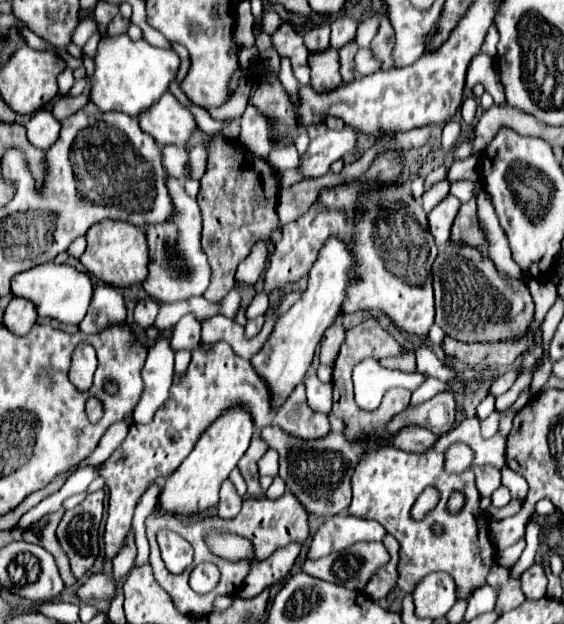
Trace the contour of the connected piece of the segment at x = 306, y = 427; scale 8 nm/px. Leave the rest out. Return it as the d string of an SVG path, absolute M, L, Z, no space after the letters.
M219 341L213 345L211 351L193 351L191 365L185 377L173 379L173 387L169 399L157 409L155 417L147 425L133 423L125 441L117 447L117 451L105 461L101 477L107 481L109 487L109 517L105 525L105 561L117 557L121 547L125 545L127 533L131 529L131 519L135 505L139 503L141 495L159 477L169 477L189 455L195 447L201 433L225 411L233 405L245 405L255 419L255 427L261 429L269 423L277 423L287 435L299 439L321 439L329 435L331 425L327 415L313 413L305 401L305 385L299 383L293 393L287 397L285 403L273 405L268 387L263 379L253 371L253 365L245 359L235 355L233 349Z

